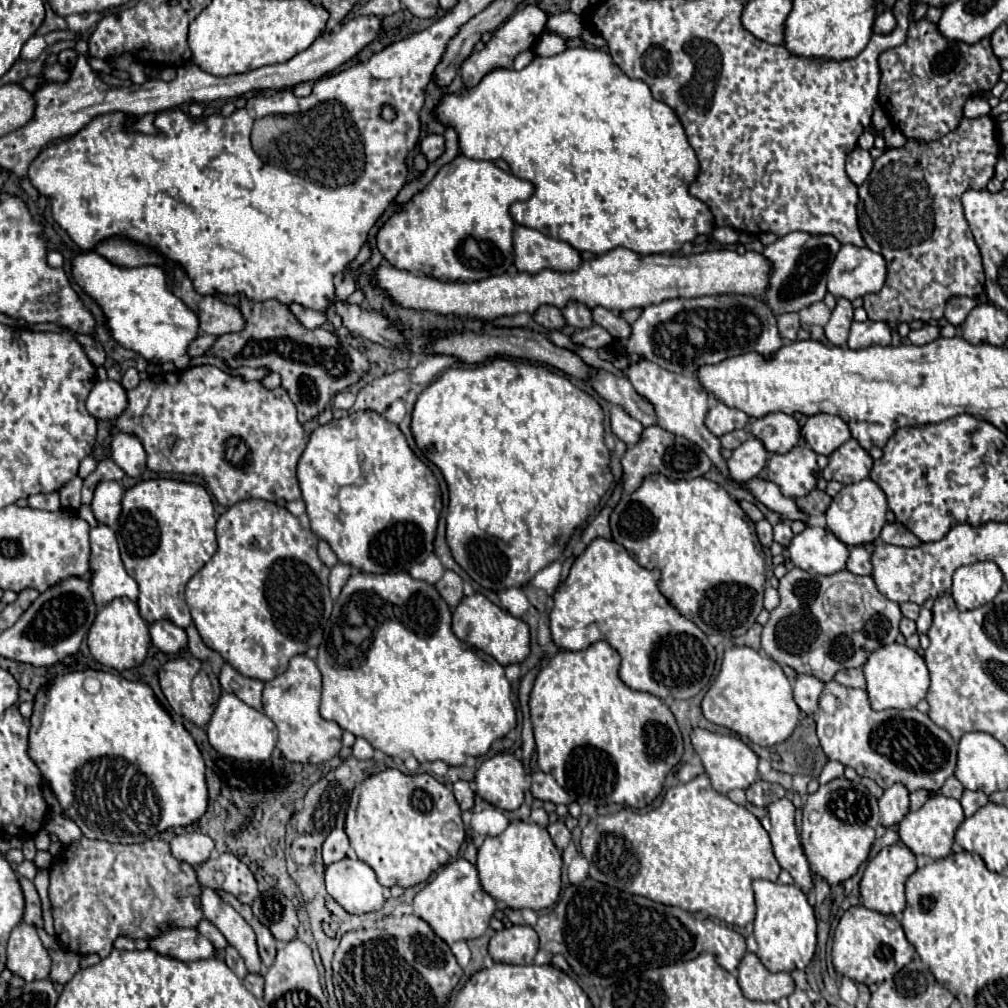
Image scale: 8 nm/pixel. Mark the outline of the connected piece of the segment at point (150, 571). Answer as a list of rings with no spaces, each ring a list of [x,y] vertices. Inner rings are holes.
[[[153,478],[141,480],[125,492],[117,538],[125,570],[139,584],[139,612],[149,624],[159,618],[167,618],[179,628],[191,624],[185,584],[217,550],[215,522],[213,500],[197,482]]]

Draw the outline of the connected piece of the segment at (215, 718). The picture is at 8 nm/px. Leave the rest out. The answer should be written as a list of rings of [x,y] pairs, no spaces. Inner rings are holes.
[[[223,692],[207,724],[207,736],[211,746],[219,754],[225,754],[237,760],[267,760],[275,748],[277,732],[275,732],[275,724],[271,722],[271,718],[265,716],[265,712],[247,706],[235,694]]]

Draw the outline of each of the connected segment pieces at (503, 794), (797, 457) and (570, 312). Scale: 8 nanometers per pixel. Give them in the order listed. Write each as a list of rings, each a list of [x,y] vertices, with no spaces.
[[[495,754],[485,760],[477,774],[477,794],[499,810],[517,810],[525,794],[525,770],[513,754]]]
[[[797,444],[787,454],[773,454],[767,464],[767,480],[775,482],[783,496],[807,496],[821,476],[817,454],[807,444]]]
[[[567,304],[567,308],[563,308],[561,312],[563,316],[567,316],[567,322],[575,328],[591,328],[595,324],[591,310],[583,308],[583,304]]]

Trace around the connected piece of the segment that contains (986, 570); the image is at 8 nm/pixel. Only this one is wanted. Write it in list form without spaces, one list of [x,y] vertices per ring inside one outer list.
[[[991,560],[959,566],[953,574],[951,596],[959,610],[973,610],[991,602],[1003,586],[1003,572]]]

